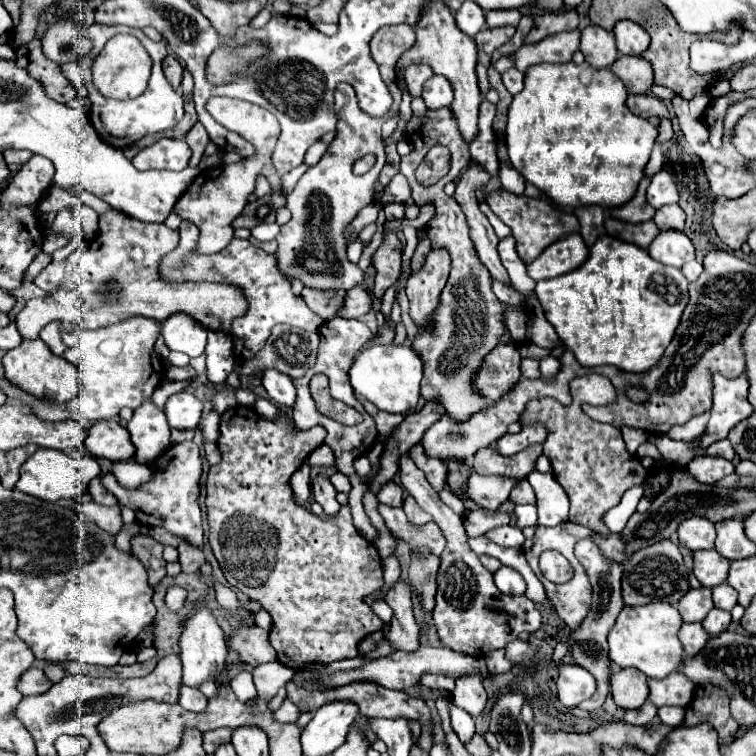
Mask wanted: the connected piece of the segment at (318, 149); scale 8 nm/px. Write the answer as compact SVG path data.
M321 142L313 144L313 146L307 150L307 154L305 154L305 158L303 158L303 164L307 164L307 166L315 166L325 150L327 150L327 144L321 144Z

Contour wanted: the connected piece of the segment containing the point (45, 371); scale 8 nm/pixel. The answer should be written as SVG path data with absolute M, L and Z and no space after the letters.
M23 340L17 348L9 350L3 356L3 368L5 368L5 378L13 384L19 386L19 390L35 396L35 398L45 398L55 404L65 404L71 402L79 396L79 370L71 366L71 362L51 354L51 350L45 346L43 340Z

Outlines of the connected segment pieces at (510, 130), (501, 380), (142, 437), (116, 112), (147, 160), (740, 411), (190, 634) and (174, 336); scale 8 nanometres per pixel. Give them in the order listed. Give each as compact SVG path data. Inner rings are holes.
M587 62L531 66L525 74L525 88L513 98L508 109L505 143L511 164L555 206L623 206L645 176L645 166L657 136L653 124L629 112L625 98L627 90L623 82L619 82L609 68L593 68Z
M499 344L477 374L477 390L489 400L499 400L521 380L521 354L517 344Z
M145 400L139 408L135 408L135 414L131 422L127 424L127 430L131 434L131 442L135 446L135 462L151 466L163 450L169 448L169 434L171 428L167 424L167 418L163 410L159 410L151 400Z
M93 24L87 30L87 34L89 34L91 42L93 42L93 54L101 52L103 46L107 44L107 40L113 38L115 34L119 34L119 32L129 32L129 34L133 34L133 36L139 38L139 42L145 46L145 50L149 52L149 56L153 60L153 68L151 68L149 86L147 86L147 90L141 96L133 98L133 100L109 100L109 98L103 98L99 94L99 90L95 90L91 86L91 62L89 62L89 58L83 58L81 60L81 68L83 68L83 76L85 76L85 86L89 90L89 100L93 102L93 106L91 106L91 124L95 126L97 134L107 144L111 144L111 146L121 144L119 140L123 140L123 144L133 144L133 142L141 140L143 136L147 136L147 134L157 134L157 132L163 132L163 130L171 130L183 118L183 98L181 98L181 94L177 90L171 88L171 84L167 82L167 78L163 76L163 70L161 70L161 62L169 54L165 42L153 42L153 40L149 40L137 28L127 28L127 26L99 26L99 24Z
M163 138L157 140L153 146L141 150L133 164L137 170L183 170L191 158L191 148L185 140Z
M743 372L739 378L721 378L719 382L713 382L713 408L711 408L711 420L699 438L699 446L707 448L717 440L727 438L729 430L745 420L753 406L747 400L747 374Z
M197 606L195 614L187 618L187 626L183 626L183 634L179 636L181 646L181 662L183 662L183 682L187 686L199 686L203 680L213 678L219 680L227 662L227 644L221 626L209 606Z
M171 314L171 318L163 324L161 334L169 350L183 352L189 358L197 358L205 352L207 346L207 330L187 318L187 314Z

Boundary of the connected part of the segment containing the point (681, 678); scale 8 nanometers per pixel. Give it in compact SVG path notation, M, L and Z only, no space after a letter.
M671 672L667 678L649 680L649 700L655 706L689 706L695 684L681 672Z

